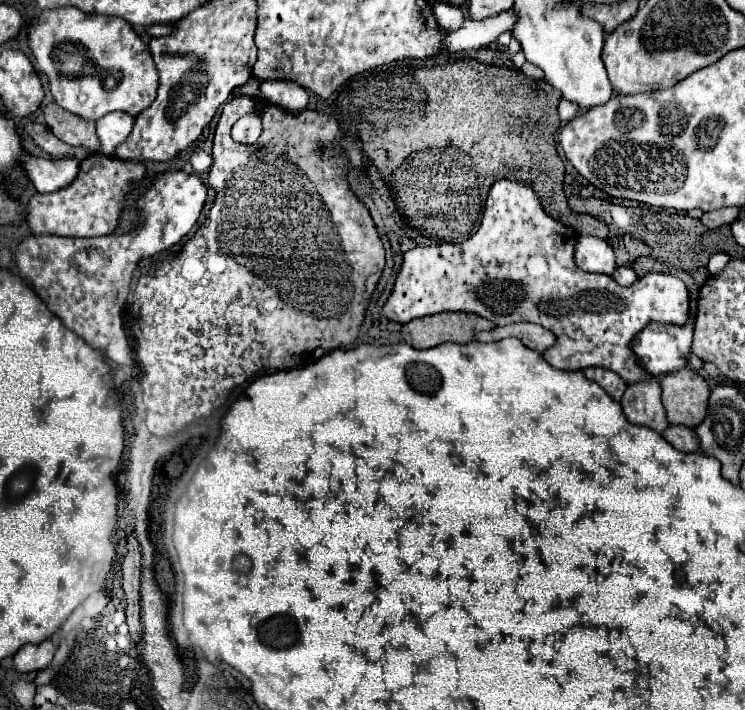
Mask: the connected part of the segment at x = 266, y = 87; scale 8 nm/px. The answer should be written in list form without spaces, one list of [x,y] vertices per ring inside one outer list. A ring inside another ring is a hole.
[[[263,81],[261,91],[269,103],[275,103],[291,113],[303,111],[309,101],[307,91],[291,81]]]

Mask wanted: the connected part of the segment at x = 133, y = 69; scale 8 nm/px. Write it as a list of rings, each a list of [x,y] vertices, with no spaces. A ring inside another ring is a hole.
[[[77,7],[43,11],[31,19],[27,27],[29,47],[39,69],[49,77],[49,89],[59,107],[97,121],[113,111],[125,111],[135,117],[153,103],[159,73],[149,47],[131,29],[125,19],[87,15]]]

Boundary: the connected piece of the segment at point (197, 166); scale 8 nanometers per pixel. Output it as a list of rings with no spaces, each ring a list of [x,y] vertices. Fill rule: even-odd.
[[[195,151],[195,153],[191,155],[191,165],[193,165],[193,169],[195,169],[197,173],[207,171],[207,169],[211,167],[211,163],[213,163],[213,157],[211,157],[209,153],[205,153],[205,151]]]

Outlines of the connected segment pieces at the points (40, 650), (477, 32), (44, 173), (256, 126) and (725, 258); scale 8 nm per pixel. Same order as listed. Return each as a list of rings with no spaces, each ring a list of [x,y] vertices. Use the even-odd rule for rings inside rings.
[[[45,639],[39,645],[23,645],[17,653],[15,653],[15,667],[21,673],[29,673],[29,671],[39,671],[45,669],[53,655],[55,655],[55,643],[51,639]]]
[[[505,11],[503,15],[489,17],[485,21],[469,21],[465,19],[463,27],[457,31],[447,31],[443,41],[445,51],[471,51],[481,49],[493,43],[503,31],[511,31],[517,17],[513,11]]]
[[[27,157],[23,167],[39,193],[51,193],[67,187],[75,179],[79,171],[79,161],[75,157],[71,159]]]
[[[249,113],[247,117],[243,115],[235,125],[233,125],[233,139],[239,143],[255,143],[261,135],[261,119],[259,113]]]
[[[715,253],[715,255],[709,259],[707,269],[709,269],[711,275],[717,275],[727,263],[729,263],[729,255],[727,255],[727,253]]]

